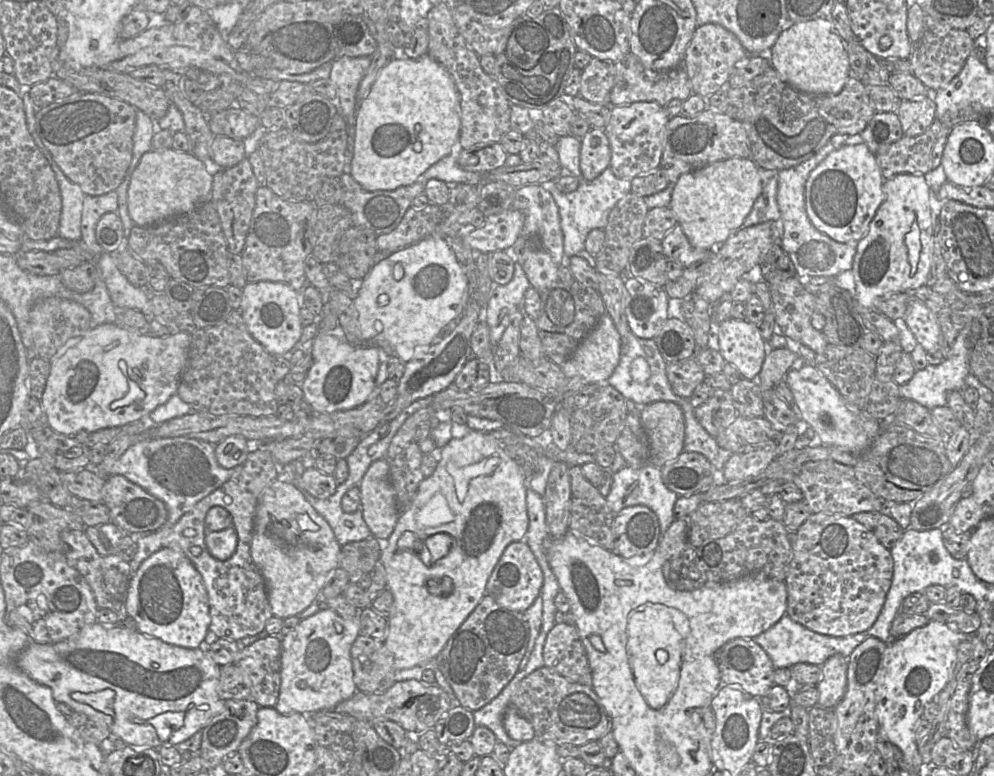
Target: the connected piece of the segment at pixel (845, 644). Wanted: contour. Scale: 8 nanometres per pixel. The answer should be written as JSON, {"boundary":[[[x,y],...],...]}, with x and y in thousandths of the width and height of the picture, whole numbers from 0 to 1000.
{"boundary":[[[791,791],[780,805],[760,822],[760,825],[772,841],[780,862],[785,862],[794,861],[803,854],[827,858],[835,847],[841,843],[853,848],[858,838],[873,821],[872,814],[850,821],[837,821],[823,817],[798,800]]]}

